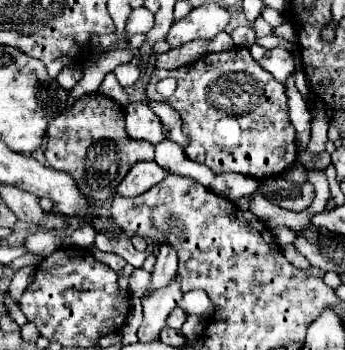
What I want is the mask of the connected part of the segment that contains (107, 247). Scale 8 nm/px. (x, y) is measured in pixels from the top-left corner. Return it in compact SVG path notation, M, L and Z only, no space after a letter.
M96 234L96 242L94 242L94 246L98 248L98 250L102 250L102 252L114 252L114 254L118 254L118 256L122 256L128 264L132 264L134 268L140 268L142 264L144 264L144 260L146 260L146 256L148 256L148 252L152 250L152 246L148 246L144 252L138 252L134 246L132 246L132 242L130 242L130 238L118 238L118 240L106 240L106 236L102 236L102 234Z

